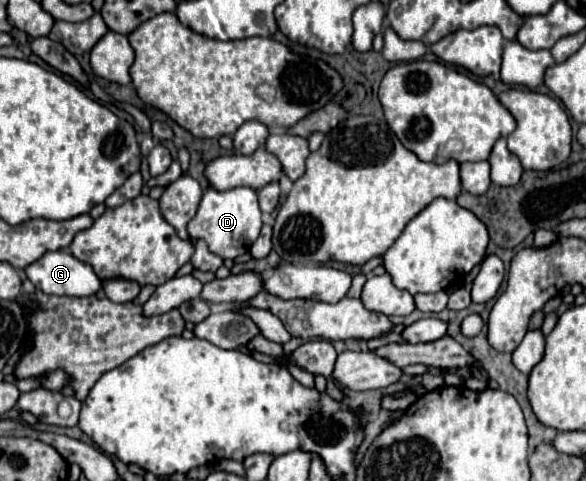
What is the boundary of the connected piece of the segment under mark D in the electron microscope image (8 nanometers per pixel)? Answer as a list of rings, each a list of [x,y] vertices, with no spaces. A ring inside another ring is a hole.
[[[213,187],[203,191],[199,211],[189,221],[187,231],[193,239],[203,239],[215,255],[221,259],[235,259],[249,251],[261,233],[261,209],[257,203],[257,191],[251,187],[235,187],[229,191],[217,191]]]

